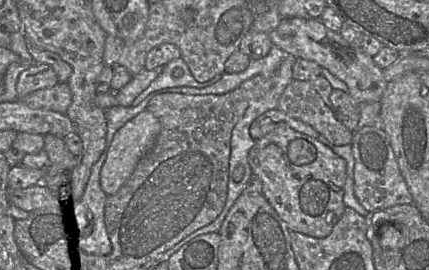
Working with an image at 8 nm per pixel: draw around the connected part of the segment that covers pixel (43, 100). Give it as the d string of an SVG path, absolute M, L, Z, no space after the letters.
M58 82L51 88L36 90L19 100L29 107L66 114L72 103L72 92L67 83Z

